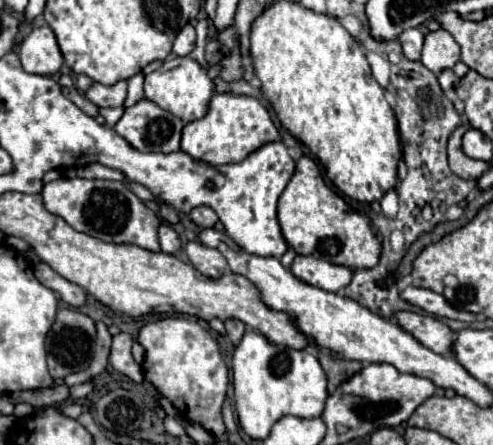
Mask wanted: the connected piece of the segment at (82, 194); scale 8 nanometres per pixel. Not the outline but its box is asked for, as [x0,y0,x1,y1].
[41,178,161,252]

